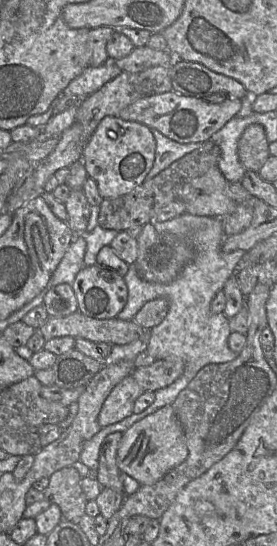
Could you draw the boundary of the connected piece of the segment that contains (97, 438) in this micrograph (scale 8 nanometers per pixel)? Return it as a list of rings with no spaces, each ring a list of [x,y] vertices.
[[[184,213],[163,222],[153,221],[153,225],[158,232],[188,236],[195,244],[196,255],[183,268],[179,276],[169,283],[146,281],[139,276],[135,264],[129,264],[128,271],[123,276],[128,289],[128,299],[125,307],[117,317],[121,320],[133,320],[146,302],[156,298],[167,299],[169,302],[168,313],[158,325],[150,329],[146,352],[156,360],[179,357],[184,361],[185,369],[174,383],[154,392],[154,402],[144,411],[133,413],[120,422],[102,428],[84,443],[79,460],[92,473],[98,469],[100,449],[104,439],[109,434],[114,432],[125,433],[137,421],[167,405],[171,405],[179,393],[187,387],[204,366],[211,363],[230,362],[238,355],[228,345],[228,337],[232,332],[229,326],[229,319],[224,312],[213,313],[211,311],[211,302],[216,293],[223,289],[225,282],[232,275],[236,275],[236,266],[246,251],[241,249],[232,252],[222,251],[221,244],[225,233],[222,219],[218,217]]]

